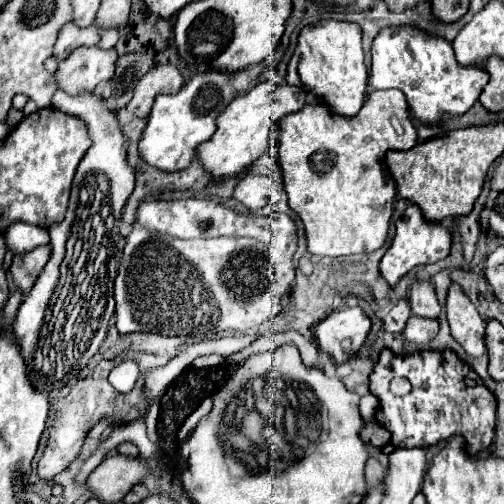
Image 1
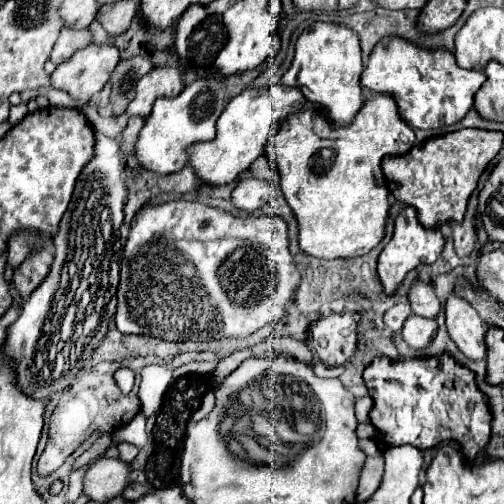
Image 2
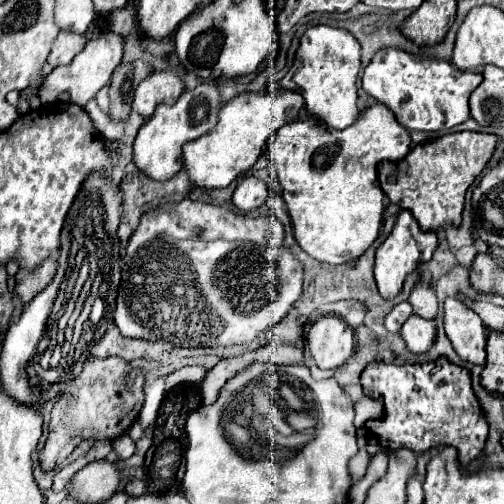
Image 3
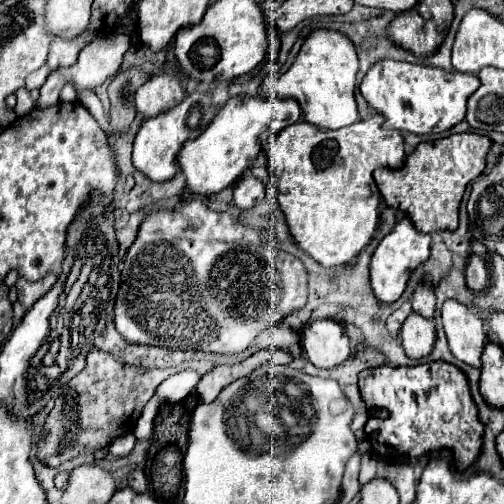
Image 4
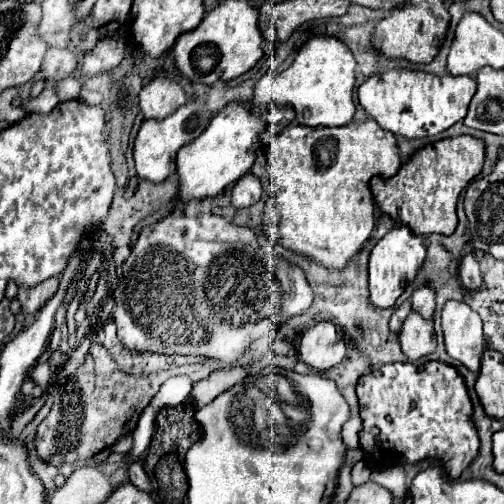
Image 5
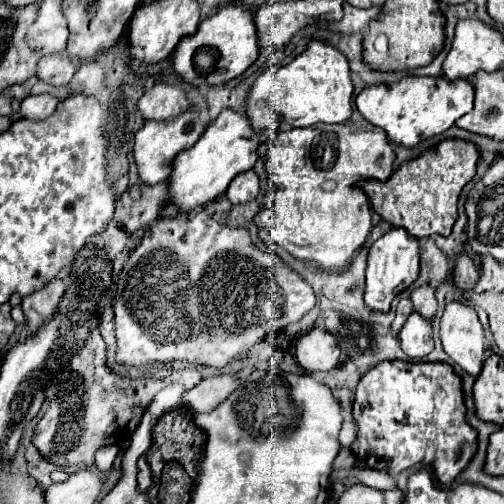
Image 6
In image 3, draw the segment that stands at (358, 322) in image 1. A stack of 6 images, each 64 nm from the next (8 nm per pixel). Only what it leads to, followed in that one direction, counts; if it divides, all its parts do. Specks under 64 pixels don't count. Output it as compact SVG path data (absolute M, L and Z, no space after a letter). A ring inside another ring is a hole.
M322 316L310 326L306 346L318 368L338 368L352 356L354 328L340 316Z

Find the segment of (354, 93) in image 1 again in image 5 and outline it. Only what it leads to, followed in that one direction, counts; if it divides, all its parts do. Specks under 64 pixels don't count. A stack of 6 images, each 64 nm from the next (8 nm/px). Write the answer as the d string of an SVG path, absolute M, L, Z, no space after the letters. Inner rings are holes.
M312 36L296 54L290 68L284 72L268 72L254 90L254 104L262 102L272 106L292 104L296 118L306 126L346 126L352 122L354 106L354 70L356 58L350 48L336 36Z

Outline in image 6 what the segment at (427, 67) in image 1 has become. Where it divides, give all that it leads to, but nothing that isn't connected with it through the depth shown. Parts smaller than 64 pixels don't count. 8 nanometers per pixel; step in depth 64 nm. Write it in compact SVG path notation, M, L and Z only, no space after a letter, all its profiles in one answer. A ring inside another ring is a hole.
M404 76L394 84L374 84L366 86L358 98L356 106L360 114L382 128L390 142L402 146L416 146L420 140L432 138L448 130L460 116L472 108L474 88L468 80L446 80L444 76Z

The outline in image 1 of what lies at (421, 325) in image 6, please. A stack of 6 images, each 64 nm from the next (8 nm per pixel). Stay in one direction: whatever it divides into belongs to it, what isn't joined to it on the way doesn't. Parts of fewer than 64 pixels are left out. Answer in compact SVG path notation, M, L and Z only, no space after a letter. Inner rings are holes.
M410 316L410 320L408 320L408 324L406 324L406 328L404 328L402 334L404 334L404 338L408 342L418 344L418 346L426 346L438 334L438 320Z

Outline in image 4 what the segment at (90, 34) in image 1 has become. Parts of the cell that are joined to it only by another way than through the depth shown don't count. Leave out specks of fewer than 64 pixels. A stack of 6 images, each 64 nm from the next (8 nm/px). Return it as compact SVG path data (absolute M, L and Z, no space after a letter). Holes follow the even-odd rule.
M56 36L52 40L52 46L50 46L50 54L48 54L48 66L50 70L56 70L56 68L68 68L76 62L76 56L80 54L80 50L84 48L84 40L82 36L76 36L72 40L66 40L66 38L60 38Z

